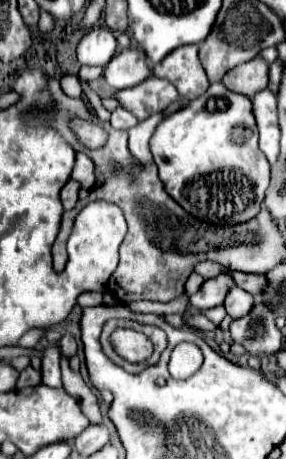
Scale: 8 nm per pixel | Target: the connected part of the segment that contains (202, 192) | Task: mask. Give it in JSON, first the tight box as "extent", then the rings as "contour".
{"extent":[149,82,269,226],"contour":[[[221,82],[211,84],[205,94],[191,100],[185,108],[169,114],[157,126],[149,148],[153,162],[159,168],[165,192],[191,216],[215,226],[235,226],[249,222],[259,214],[269,186],[269,162],[257,146],[257,126],[251,112],[251,100],[243,94],[233,94]]]}

